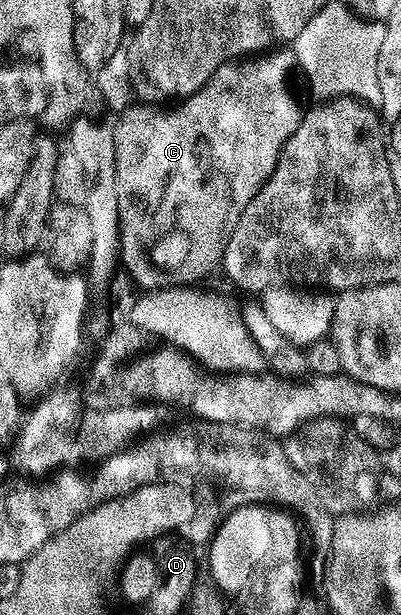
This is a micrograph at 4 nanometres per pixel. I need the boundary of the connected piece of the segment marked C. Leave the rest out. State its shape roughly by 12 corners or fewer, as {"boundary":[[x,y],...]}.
{"boundary":[[294,53],[114,123],[121,266],[199,284],[301,117]]}

